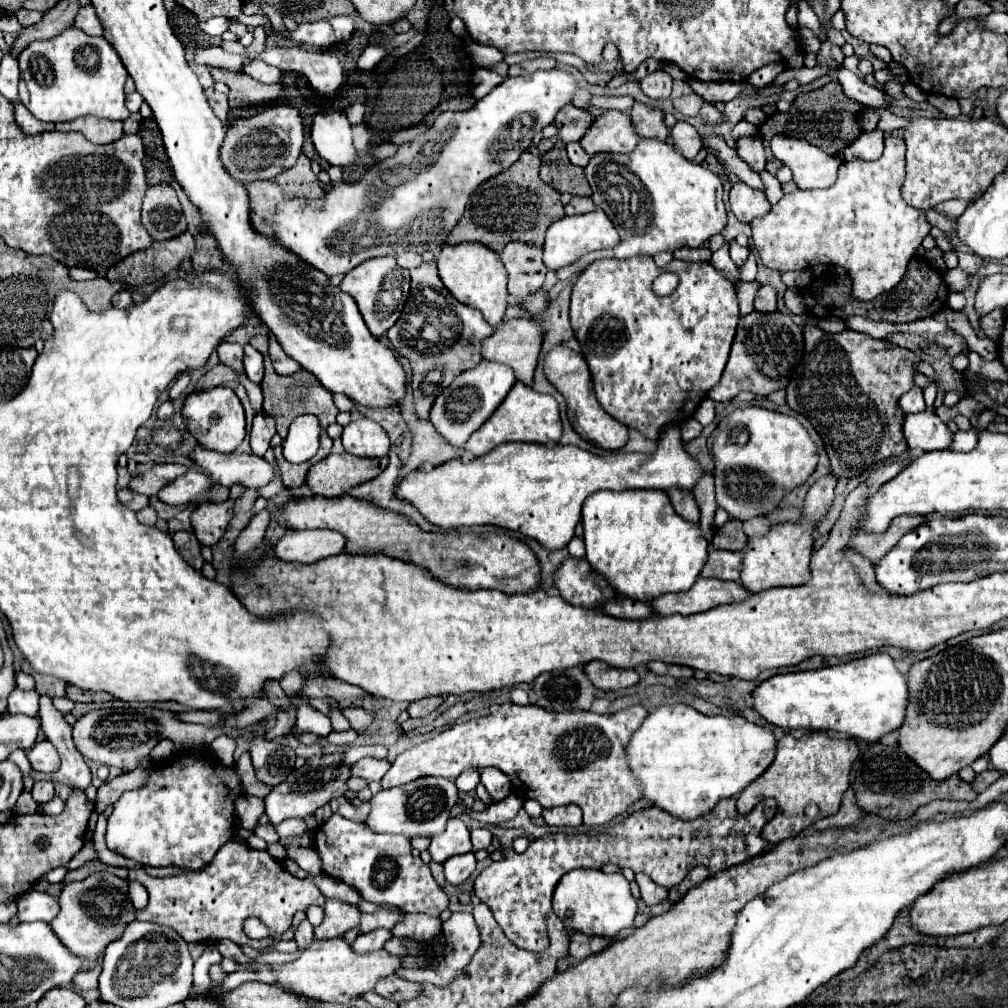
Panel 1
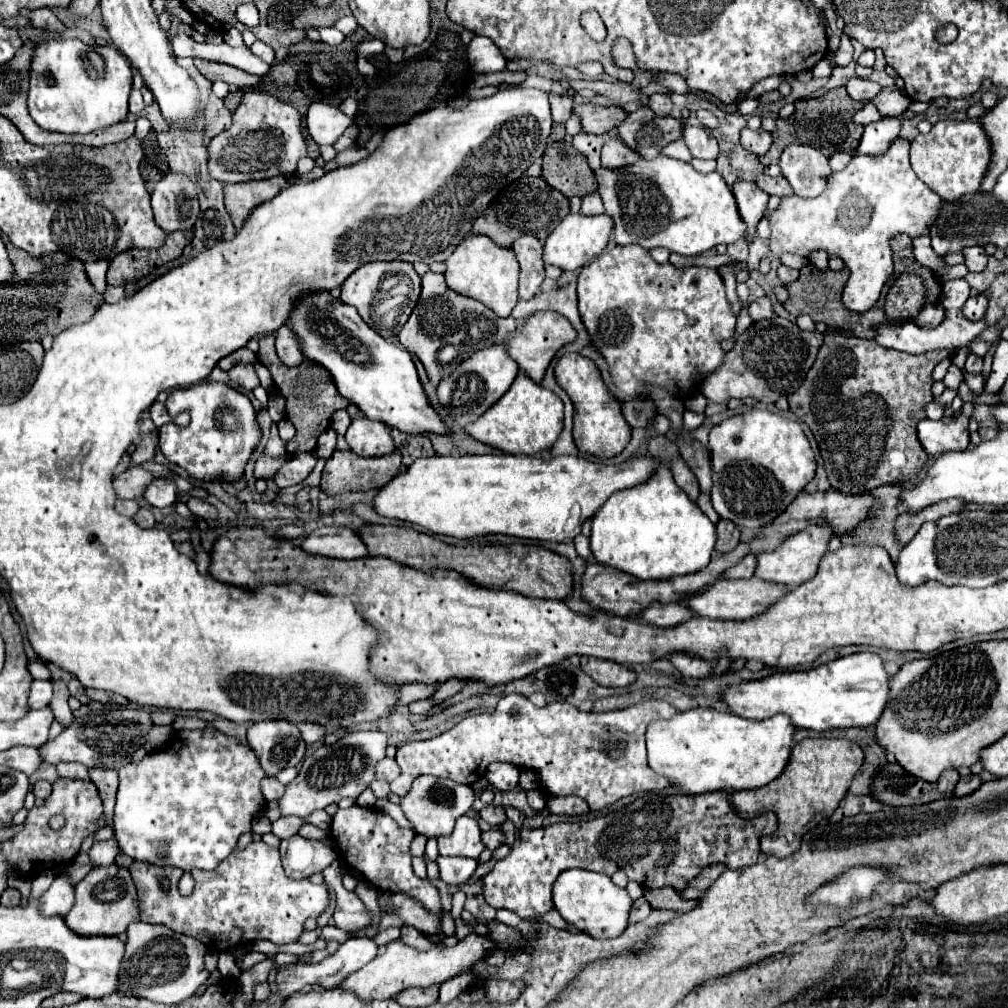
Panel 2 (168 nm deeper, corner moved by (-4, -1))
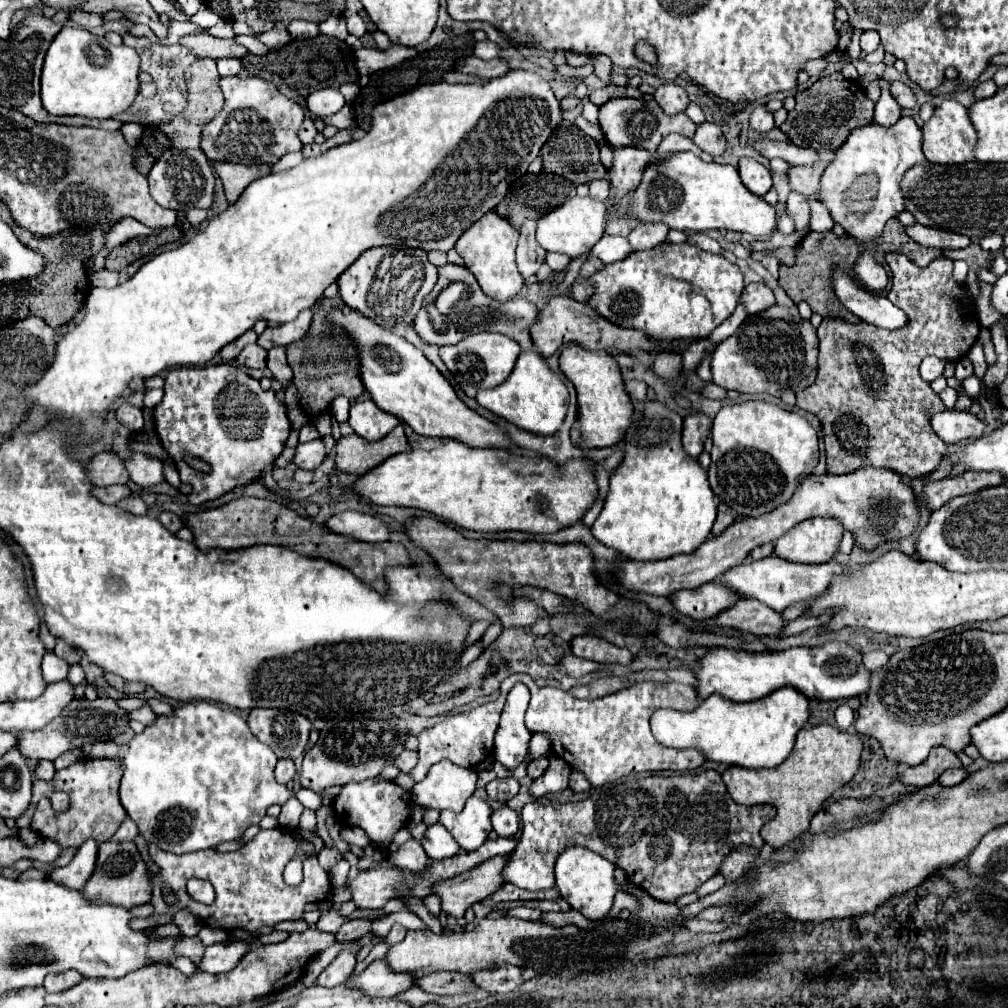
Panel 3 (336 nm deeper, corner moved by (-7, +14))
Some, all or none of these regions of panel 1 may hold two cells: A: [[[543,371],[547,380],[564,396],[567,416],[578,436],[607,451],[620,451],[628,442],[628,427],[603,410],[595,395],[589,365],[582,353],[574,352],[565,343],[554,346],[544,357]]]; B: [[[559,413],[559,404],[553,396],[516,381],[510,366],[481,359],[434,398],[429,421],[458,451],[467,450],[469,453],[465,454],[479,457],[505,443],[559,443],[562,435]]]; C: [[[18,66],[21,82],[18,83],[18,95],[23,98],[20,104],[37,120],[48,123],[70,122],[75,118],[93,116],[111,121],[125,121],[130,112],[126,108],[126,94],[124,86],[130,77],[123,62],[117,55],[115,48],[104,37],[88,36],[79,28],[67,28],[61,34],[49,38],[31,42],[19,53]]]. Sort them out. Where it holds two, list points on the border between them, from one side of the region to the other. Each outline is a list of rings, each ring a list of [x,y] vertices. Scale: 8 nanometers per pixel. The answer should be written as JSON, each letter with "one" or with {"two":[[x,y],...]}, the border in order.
{"A":"one","B":{"two":[[516,381],[492,414],[468,438],[461,449]]},"C":"one"}

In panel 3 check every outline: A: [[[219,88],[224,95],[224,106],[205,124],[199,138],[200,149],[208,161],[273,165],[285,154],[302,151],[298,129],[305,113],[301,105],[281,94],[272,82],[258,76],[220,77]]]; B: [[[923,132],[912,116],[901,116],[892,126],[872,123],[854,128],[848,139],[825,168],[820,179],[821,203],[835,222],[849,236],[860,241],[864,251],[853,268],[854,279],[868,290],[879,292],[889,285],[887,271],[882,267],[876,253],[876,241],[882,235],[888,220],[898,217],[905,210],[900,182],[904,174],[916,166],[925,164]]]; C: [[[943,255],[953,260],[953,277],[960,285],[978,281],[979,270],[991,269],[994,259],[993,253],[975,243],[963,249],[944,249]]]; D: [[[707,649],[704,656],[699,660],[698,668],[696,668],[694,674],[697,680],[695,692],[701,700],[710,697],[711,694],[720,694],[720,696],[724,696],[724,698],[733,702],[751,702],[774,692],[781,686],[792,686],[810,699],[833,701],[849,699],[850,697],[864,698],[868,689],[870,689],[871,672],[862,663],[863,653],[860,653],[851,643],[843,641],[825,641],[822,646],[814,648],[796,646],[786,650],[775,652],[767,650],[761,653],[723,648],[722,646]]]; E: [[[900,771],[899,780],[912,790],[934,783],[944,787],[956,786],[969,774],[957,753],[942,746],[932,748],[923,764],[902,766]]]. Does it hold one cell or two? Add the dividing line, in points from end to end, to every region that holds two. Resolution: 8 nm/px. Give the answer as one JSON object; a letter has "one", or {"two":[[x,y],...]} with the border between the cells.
{"A":"one","B":"one","C":{"two":[[953,261],[960,258],[967,266],[966,282]]},"D":"one","E":{"two":[[961,767],[949,767],[938,777],[937,782]]}}

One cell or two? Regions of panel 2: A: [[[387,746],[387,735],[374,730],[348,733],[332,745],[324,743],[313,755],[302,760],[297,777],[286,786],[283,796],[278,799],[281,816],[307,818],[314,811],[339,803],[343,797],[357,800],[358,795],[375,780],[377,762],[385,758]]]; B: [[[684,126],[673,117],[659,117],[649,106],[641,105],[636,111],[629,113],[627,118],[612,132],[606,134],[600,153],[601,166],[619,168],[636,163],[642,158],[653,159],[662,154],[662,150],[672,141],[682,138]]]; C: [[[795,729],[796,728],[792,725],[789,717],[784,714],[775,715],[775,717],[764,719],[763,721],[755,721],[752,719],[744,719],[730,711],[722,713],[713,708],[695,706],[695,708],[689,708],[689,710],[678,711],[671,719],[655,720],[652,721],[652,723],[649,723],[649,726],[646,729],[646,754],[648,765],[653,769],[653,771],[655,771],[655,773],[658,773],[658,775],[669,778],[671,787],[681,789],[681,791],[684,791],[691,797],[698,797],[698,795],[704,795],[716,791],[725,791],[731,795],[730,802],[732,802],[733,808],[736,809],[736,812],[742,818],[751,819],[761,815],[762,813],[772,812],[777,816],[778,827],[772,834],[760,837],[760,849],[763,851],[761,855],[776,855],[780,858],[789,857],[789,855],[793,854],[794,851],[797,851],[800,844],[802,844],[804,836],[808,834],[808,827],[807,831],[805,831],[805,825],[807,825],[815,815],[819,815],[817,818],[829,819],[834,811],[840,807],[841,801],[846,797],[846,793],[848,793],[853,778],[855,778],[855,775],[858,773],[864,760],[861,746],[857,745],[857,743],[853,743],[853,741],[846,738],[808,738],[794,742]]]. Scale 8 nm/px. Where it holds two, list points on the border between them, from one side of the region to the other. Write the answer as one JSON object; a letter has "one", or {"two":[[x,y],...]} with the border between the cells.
{"A":"one","B":{"two":[[612,131],[625,144],[640,156]]},"C":{"two":[[794,742],[790,749],[788,760],[779,776],[760,787],[736,790],[730,794]]}}

